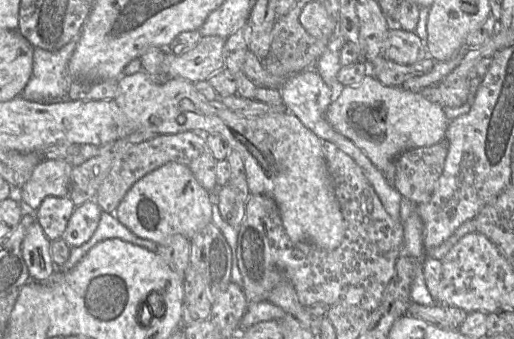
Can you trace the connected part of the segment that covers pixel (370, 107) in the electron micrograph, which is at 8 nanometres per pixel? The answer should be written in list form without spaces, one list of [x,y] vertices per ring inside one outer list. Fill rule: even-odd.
[[[374,74],[367,75],[357,85],[344,87],[338,99],[327,109],[326,118],[334,129],[365,152],[392,185],[396,173],[397,157],[405,150],[431,146],[444,141],[451,121],[445,115],[443,105],[428,100],[421,92],[405,90],[400,86],[384,85]]]

